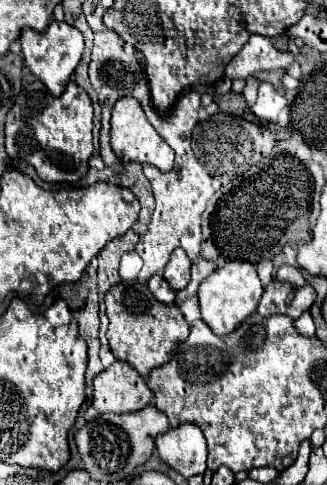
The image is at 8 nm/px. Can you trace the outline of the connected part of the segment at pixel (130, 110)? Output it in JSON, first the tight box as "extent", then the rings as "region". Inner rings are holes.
{"extent":[111,97,173,173],"region":[[[123,97],[113,107],[113,113],[111,113],[111,147],[119,159],[129,159],[129,161],[137,161],[137,163],[151,163],[157,169],[161,169],[163,173],[173,169],[171,147],[155,133],[155,129],[149,125],[139,101],[135,101],[133,97]]]}

